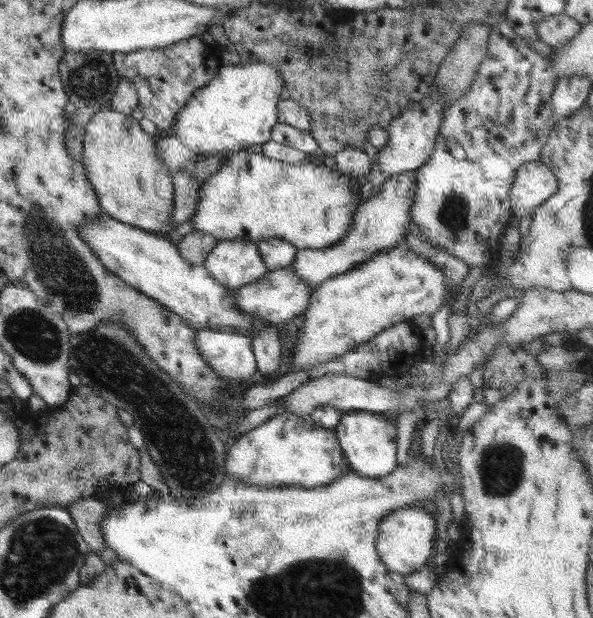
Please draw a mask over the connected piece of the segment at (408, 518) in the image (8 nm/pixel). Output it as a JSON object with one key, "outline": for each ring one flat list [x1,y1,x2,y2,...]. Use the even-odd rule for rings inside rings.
{"outline":[[421,506,397,508,387,513,377,527,375,547,387,569,403,576,417,572,435,552,436,517]]}

